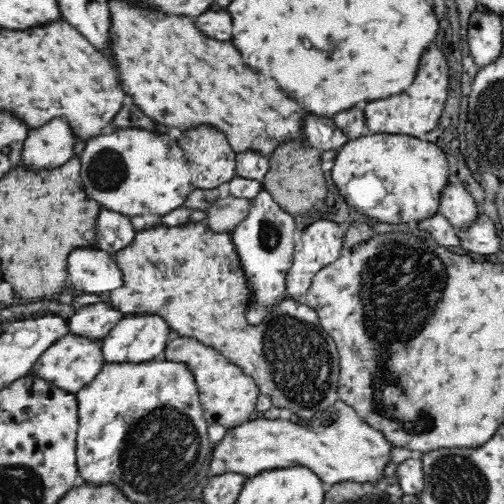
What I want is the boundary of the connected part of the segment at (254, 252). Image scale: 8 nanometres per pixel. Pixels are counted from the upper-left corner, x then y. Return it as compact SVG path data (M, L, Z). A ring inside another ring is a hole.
M262 188L251 202L248 216L231 232L246 273L257 289L258 307L248 312L248 319L260 321L266 304L274 304L285 290L285 276L293 264L296 225L291 214L284 212L266 189Z

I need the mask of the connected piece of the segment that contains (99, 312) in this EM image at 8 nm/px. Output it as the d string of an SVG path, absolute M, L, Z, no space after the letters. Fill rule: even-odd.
M108 302L94 303L78 306L66 323L72 335L100 342L124 316Z

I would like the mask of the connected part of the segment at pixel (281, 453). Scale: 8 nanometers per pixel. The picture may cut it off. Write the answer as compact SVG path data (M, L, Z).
M338 402L334 406L334 417L331 424L320 424L320 426L298 426L292 424L288 420L252 420L246 422L238 428L232 428L226 438L220 442L220 446L214 452L214 460L212 460L212 474L238 473L243 476L256 476L259 472L272 469L306 467L310 469L316 476L320 477L320 481L325 486L335 485L351 481L360 484L376 484L382 478L386 477L386 468L392 462L392 450L396 444L389 439L382 429L372 428L358 413L354 412L354 408Z

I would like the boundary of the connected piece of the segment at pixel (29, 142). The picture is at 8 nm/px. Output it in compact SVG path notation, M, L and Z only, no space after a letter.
M54 120L38 130L29 129L27 136L19 159L22 170L50 171L66 165L74 157L75 137L62 120Z

